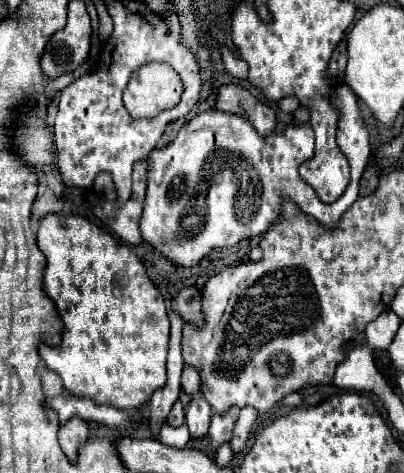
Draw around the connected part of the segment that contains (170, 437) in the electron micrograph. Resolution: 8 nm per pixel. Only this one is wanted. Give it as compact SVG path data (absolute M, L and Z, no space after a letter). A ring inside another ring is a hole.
M167 422L161 424L161 430L157 432L155 436L159 442L167 444L167 446L173 446L173 448L185 448L187 440L189 440L189 430L187 426L181 426L181 428L173 428L169 426Z

